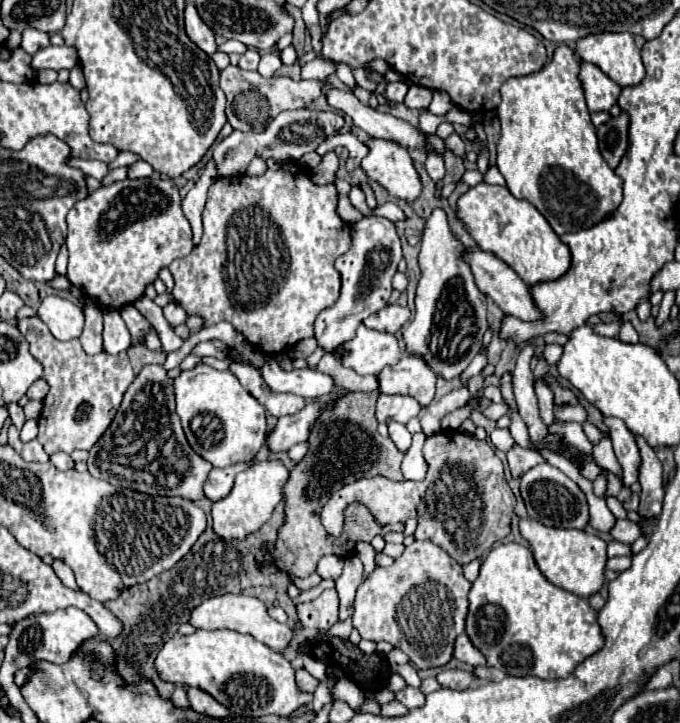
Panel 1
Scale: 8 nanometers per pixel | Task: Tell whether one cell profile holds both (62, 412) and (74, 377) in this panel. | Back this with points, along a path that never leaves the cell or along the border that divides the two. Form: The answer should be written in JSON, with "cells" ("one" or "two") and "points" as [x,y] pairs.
{"cells":"one","points":[[77,397]]}

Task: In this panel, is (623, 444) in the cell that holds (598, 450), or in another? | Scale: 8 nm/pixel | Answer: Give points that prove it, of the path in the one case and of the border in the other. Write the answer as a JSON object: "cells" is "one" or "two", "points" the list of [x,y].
{"cells":"two","points":[[609,436],[610,439],[612,439],[612,445],[614,447],[616,459],[618,459],[624,471],[623,483]]}

